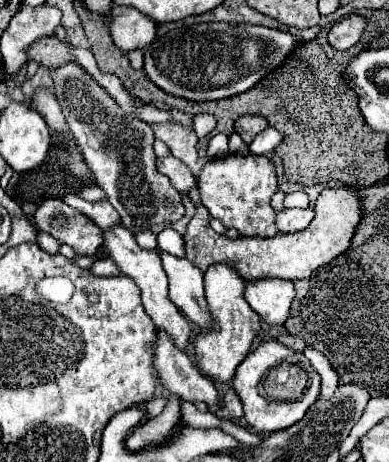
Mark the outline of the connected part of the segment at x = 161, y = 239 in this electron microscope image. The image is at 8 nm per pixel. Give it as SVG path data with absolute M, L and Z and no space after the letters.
M166 227L164 231L158 233L158 249L170 255L184 257L184 237L178 231L174 231L172 227Z

